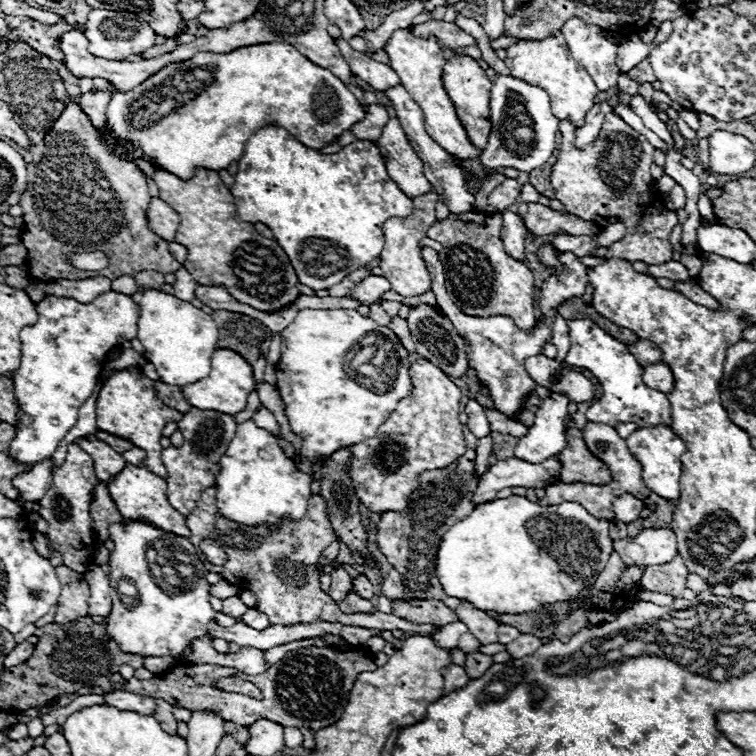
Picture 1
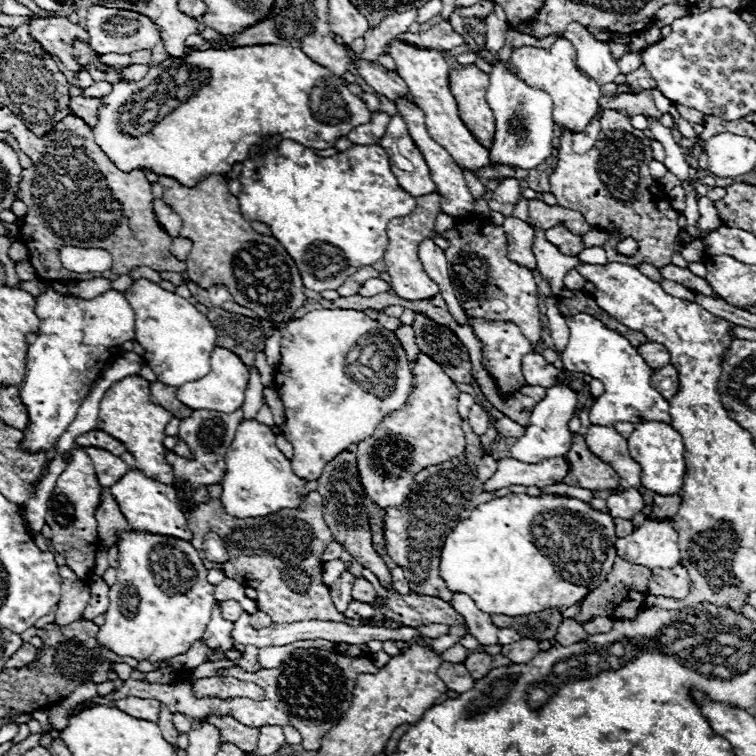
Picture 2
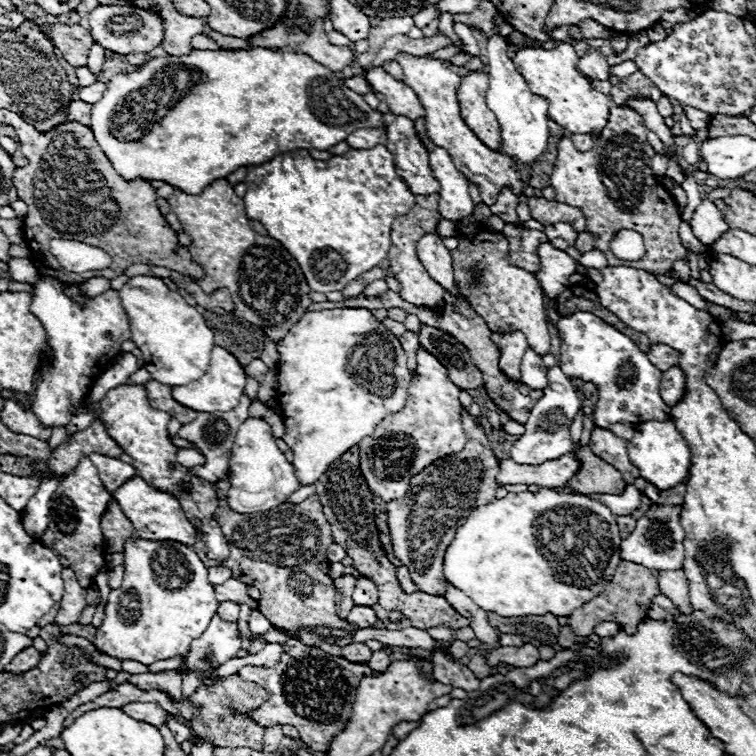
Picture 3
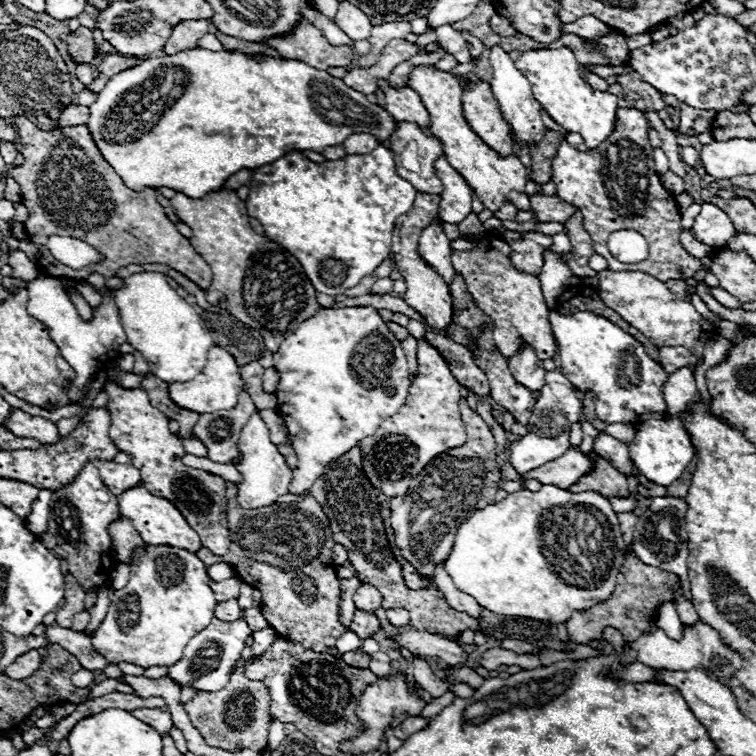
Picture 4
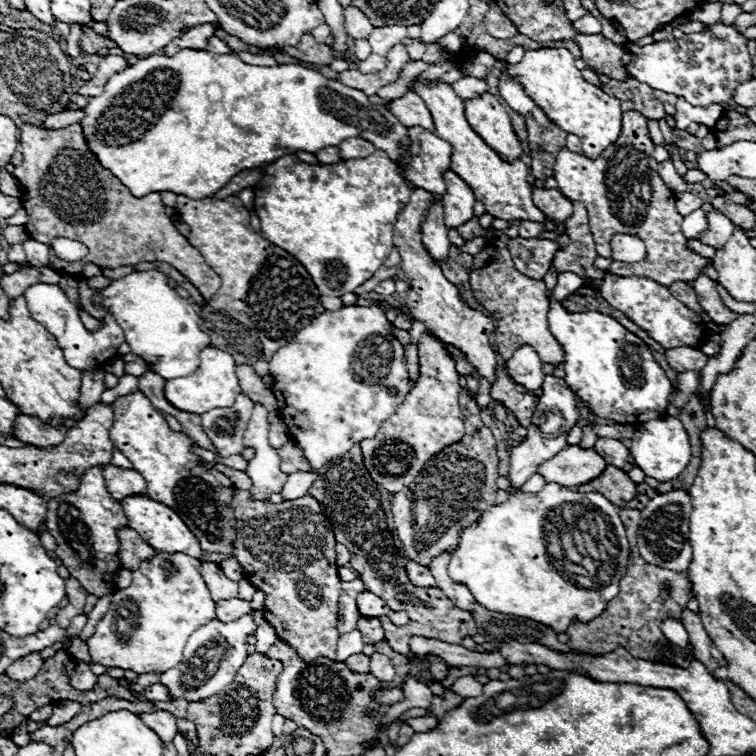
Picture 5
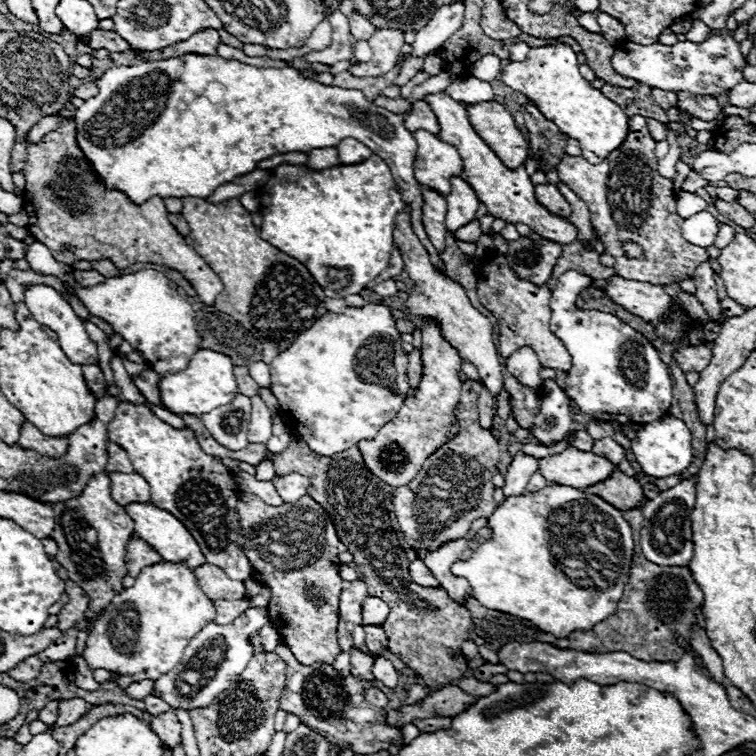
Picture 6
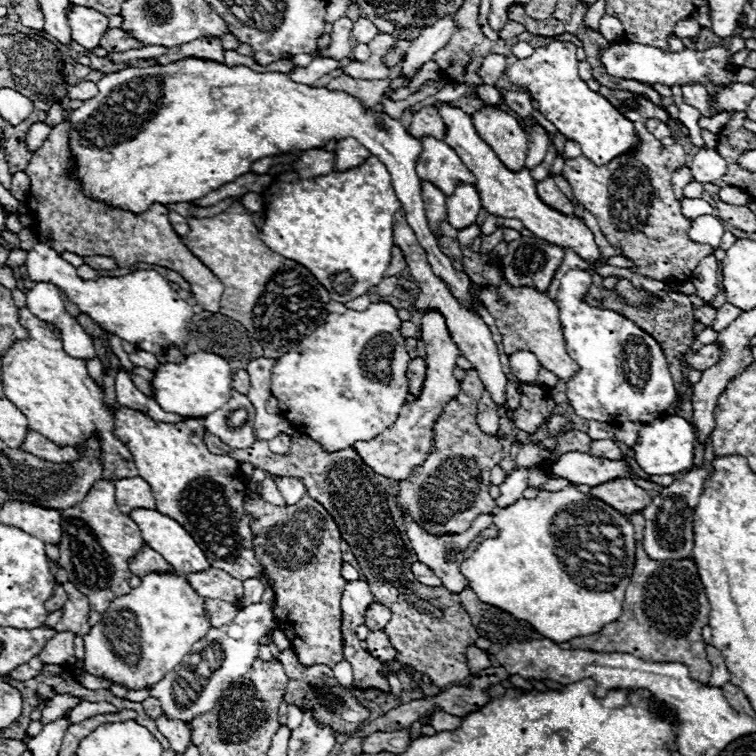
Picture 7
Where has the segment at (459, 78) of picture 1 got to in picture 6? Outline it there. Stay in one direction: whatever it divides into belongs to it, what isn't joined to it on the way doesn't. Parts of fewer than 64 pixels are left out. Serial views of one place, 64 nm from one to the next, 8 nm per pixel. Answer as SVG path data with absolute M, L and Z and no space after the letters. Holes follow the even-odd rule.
M496 100L476 102L468 106L472 128L500 154L506 166L520 166L528 156L528 142L514 126L510 112Z

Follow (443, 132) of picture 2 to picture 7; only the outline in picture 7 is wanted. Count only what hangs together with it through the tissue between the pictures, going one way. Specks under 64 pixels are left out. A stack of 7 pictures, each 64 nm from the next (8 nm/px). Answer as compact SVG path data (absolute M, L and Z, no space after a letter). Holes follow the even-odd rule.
M436 102L434 108L440 112L444 126L446 126L444 142L448 142L448 146L452 146L460 154L466 168L474 174L474 178L476 178L474 186L480 192L482 206L486 212L490 212L494 216L502 216L502 218L518 218L526 226L526 230L530 230L536 238L542 238L550 244L562 246L562 248L572 248L586 260L602 260L602 256L594 244L594 236L586 228L586 224L578 218L564 216L558 210L552 210L550 206L546 206L536 194L536 180L530 176L530 170L526 170L526 168L522 168L520 172L508 170L500 162L500 158L494 154L494 150L478 136L476 128L470 120L470 114L466 114L460 108L450 106L448 102Z

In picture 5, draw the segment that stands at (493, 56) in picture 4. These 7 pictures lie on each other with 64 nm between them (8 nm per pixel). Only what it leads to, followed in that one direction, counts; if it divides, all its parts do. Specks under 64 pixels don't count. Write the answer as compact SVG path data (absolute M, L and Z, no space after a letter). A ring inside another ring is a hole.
M498 60L500 66L500 74L498 74L498 92L504 98L504 102L518 114L526 116L536 108L536 102L524 92L524 86L516 80L516 78L508 78L508 62L506 60Z

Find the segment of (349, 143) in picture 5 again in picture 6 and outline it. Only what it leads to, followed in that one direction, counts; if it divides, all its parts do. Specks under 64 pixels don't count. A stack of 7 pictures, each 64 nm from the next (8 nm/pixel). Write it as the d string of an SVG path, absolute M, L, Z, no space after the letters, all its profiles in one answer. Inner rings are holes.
M354 138L342 140L336 148L338 148L340 162L360 162L360 160L372 156L372 150Z

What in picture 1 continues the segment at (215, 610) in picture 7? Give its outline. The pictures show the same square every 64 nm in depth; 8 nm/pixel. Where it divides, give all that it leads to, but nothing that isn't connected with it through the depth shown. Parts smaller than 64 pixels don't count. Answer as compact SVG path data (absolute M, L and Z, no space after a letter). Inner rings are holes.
M232 596L232 598L224 598L222 604L224 604L224 606L222 606L222 614L232 616L232 618L238 618L238 616L242 616L242 614L246 612L246 606L244 606L242 600L236 598L236 596Z

